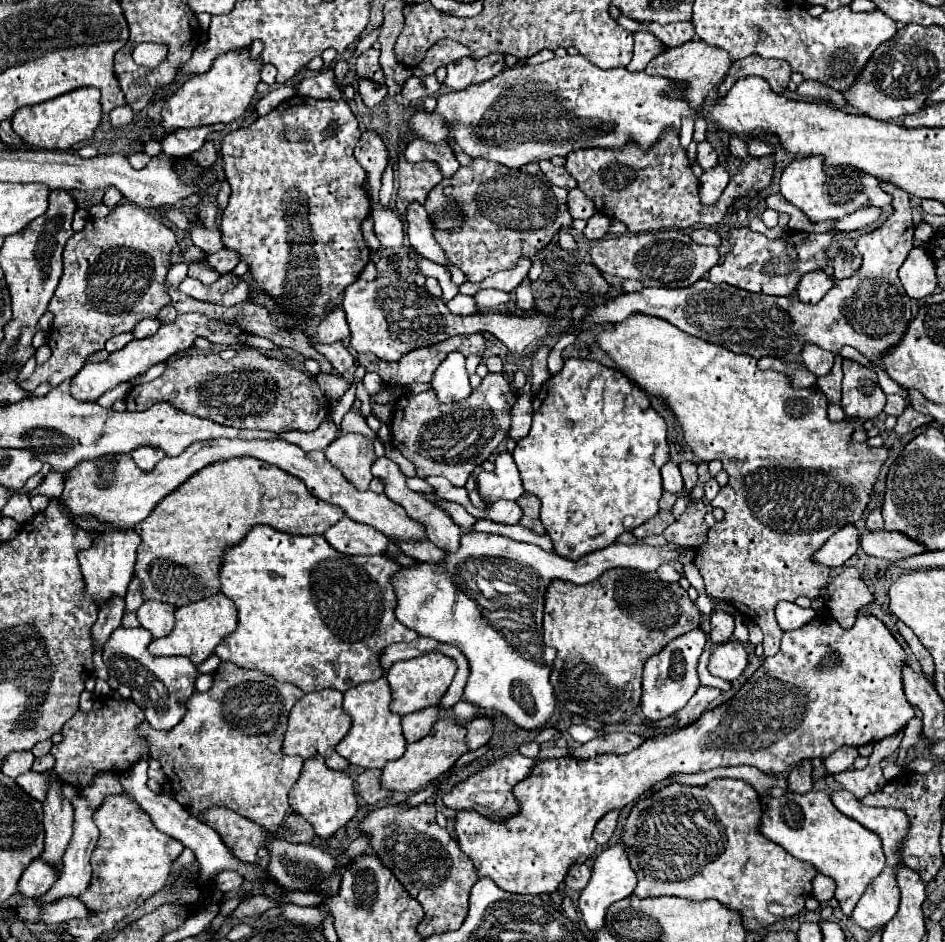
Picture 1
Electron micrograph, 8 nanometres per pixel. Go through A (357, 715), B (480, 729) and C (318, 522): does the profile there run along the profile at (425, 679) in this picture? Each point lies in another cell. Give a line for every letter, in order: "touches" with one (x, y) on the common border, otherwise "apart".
A: touches (391, 697)
B: apart
C: apart

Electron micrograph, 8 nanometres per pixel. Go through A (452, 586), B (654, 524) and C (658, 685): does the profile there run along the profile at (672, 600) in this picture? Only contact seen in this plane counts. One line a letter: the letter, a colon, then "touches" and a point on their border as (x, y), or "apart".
A: touches (543, 614)
B: apart
C: touches (656, 654)

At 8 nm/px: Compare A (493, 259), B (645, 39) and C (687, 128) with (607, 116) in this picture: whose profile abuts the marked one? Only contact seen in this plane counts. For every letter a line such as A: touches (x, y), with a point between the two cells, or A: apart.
A: touches (504, 164)
B: touches (633, 72)
C: touches (683, 120)

